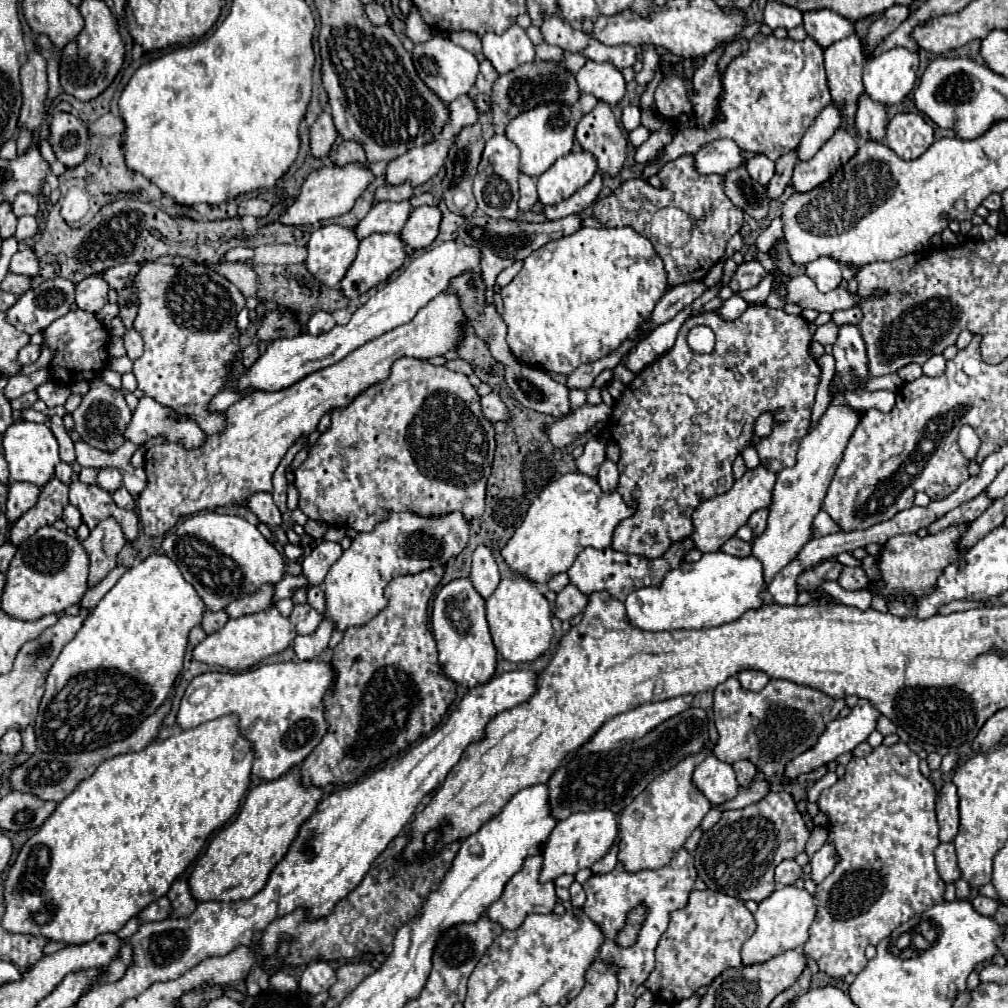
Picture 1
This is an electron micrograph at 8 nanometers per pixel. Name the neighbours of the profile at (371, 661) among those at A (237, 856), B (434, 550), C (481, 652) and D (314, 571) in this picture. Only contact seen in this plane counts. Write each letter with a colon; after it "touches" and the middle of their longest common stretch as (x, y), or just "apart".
A: touches (302, 784)
B: touches (386, 597)
C: touches (438, 656)
D: apart

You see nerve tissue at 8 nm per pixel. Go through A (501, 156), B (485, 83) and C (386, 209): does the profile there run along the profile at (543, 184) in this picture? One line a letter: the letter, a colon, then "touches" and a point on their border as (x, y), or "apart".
A: apart
B: apart
C: apart

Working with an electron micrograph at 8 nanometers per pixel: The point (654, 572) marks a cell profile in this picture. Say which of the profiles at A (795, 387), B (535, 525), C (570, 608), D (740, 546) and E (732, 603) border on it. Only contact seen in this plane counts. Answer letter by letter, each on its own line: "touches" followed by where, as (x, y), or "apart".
A: touches (649, 556)
B: touches (586, 548)
C: touches (579, 590)
D: apart
E: touches (656, 584)

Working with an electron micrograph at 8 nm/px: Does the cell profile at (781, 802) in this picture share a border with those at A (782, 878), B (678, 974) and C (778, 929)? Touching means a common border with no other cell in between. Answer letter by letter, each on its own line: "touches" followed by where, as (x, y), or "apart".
A: touches (776, 866)
B: touches (725, 894)
C: touches (769, 895)

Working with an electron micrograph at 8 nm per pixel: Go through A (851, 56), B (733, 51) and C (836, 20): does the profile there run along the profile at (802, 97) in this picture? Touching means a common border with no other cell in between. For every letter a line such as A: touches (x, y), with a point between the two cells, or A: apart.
A: touches (826, 75)
B: touches (735, 56)
C: touches (815, 41)

